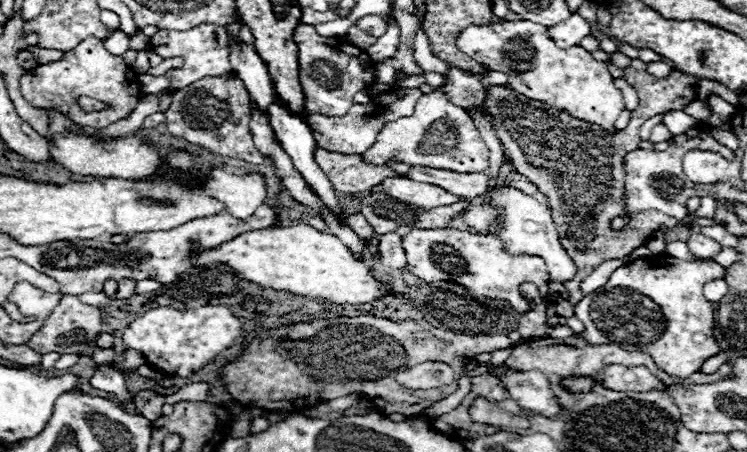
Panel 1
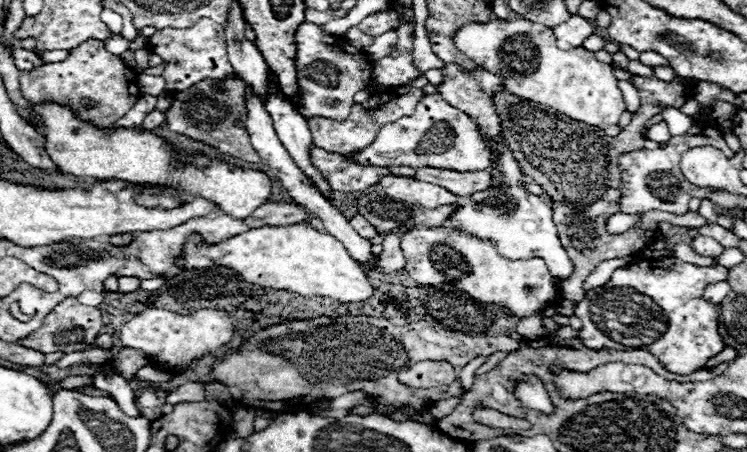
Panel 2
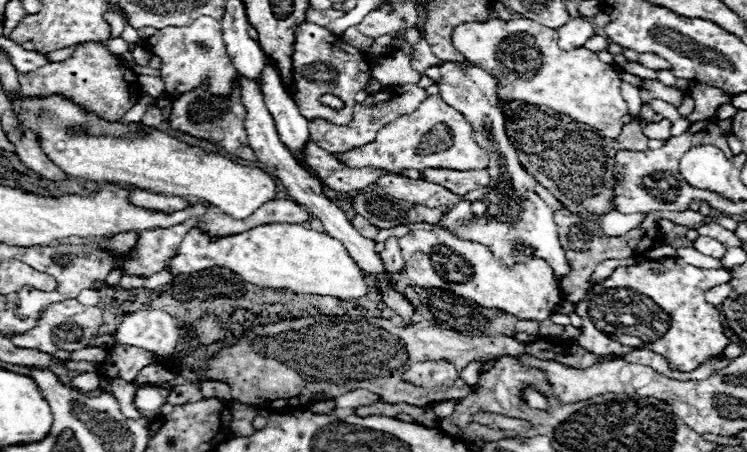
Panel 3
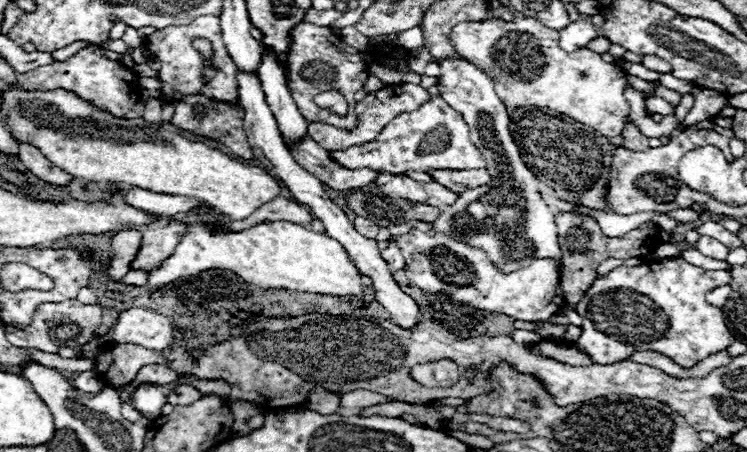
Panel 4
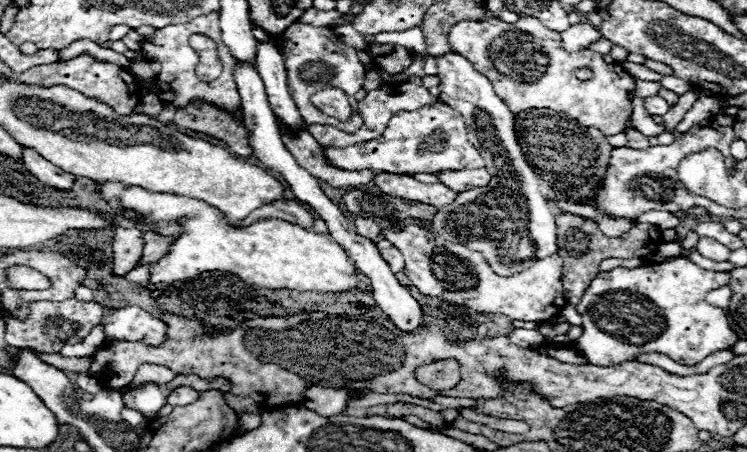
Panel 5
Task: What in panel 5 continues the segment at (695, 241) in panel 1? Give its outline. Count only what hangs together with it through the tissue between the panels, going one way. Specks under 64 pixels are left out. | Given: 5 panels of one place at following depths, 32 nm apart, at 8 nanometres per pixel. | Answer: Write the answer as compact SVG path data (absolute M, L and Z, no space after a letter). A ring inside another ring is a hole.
M700 238L696 244L696 252L702 254L704 258L710 258L714 262L726 262L730 256L730 250L724 248L722 244L718 244L712 238Z

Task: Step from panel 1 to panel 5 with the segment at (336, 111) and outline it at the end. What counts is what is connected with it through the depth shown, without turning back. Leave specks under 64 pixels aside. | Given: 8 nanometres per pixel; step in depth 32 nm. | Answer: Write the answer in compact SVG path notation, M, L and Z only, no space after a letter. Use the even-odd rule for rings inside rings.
M292 24L288 30L282 34L282 54L286 60L286 82L288 82L288 92L292 100L298 106L300 116L304 116L306 124L332 124L342 132L356 132L362 126L362 118L354 112L352 120L348 122L338 122L324 112L320 112L316 106L310 104L310 96L316 94L320 88L328 86L344 86L344 92L350 96L352 108L356 108L356 98L354 94L362 88L364 82L364 66L360 64L356 50L348 44L344 44L332 28L316 28L310 24Z

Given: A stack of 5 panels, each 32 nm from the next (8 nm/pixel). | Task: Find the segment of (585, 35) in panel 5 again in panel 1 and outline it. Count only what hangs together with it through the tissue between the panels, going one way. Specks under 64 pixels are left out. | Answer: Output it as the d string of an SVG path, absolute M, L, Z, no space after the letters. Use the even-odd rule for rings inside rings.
M572 14L566 22L552 26L550 36L554 38L556 46L572 48L572 46L578 46L582 38L590 36L590 24L580 14Z

